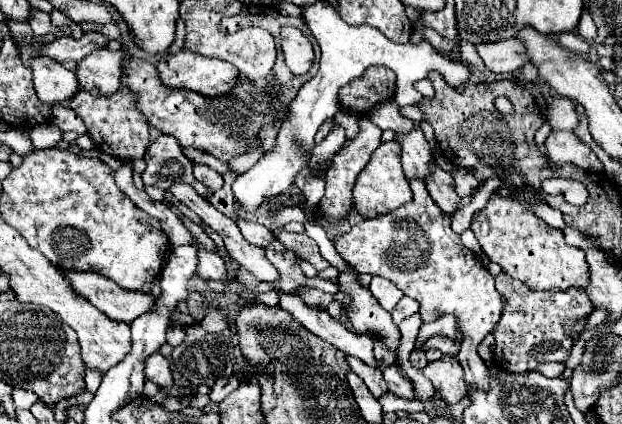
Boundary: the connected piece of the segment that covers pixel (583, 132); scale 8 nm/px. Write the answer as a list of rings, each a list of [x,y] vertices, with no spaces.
[[[577,106],[575,110],[577,110],[577,114],[579,114],[579,126],[577,126],[575,134],[579,136],[579,140],[583,140],[585,144],[589,144],[593,150],[597,150],[597,146],[593,146],[593,144],[597,144],[597,142],[593,142],[593,136],[589,134],[589,124],[587,124],[587,118],[585,118],[583,108],[581,108],[581,106]]]

